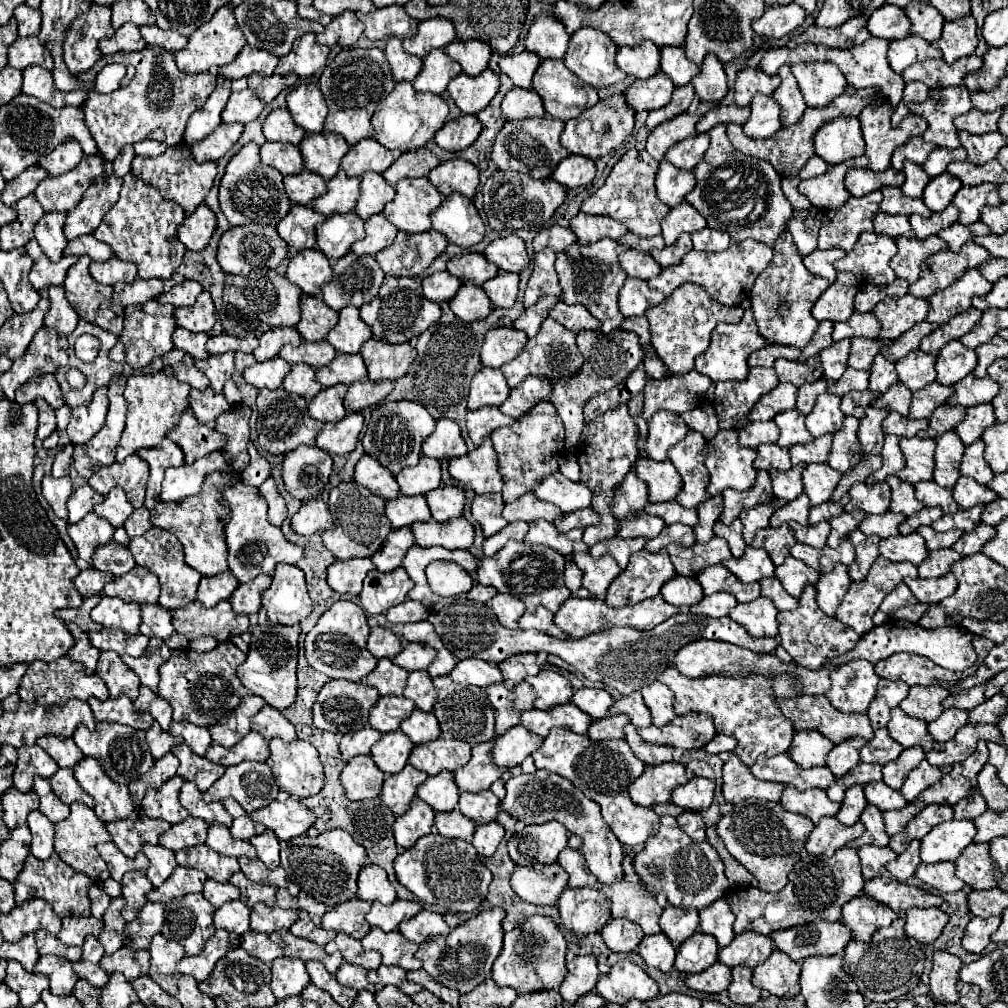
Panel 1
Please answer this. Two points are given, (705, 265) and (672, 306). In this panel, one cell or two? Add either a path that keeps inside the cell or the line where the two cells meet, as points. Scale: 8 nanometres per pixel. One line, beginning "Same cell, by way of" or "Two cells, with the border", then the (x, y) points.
Two cells, with the border (665, 297), (673, 294), (676, 288), (684, 284), (694, 283), (705, 288), (711, 299), (724, 304), (724, 306), (741, 306)

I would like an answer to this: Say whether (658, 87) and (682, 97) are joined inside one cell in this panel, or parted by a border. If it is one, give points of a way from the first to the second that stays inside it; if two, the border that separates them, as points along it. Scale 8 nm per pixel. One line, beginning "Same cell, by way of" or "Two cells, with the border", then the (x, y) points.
Two cells, with the border (649, 113), (652, 110), (659, 110), (667, 106), (675, 87)

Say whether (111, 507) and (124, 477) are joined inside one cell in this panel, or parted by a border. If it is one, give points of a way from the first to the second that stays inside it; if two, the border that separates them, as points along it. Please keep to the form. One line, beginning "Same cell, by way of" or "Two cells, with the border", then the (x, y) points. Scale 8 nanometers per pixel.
Two cells, with the border (105, 497), (112, 488), (119, 486), (124, 490), (130, 504), (135, 509)

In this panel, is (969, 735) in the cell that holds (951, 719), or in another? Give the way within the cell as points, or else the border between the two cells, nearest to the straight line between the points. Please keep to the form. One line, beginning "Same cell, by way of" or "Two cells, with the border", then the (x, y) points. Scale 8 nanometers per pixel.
Two cells, with the border (935, 741), (949, 742), (950, 740), (952, 740), (952, 738), (954, 738), (956, 732), (958, 732), (960, 728), (963, 728), (968, 723)

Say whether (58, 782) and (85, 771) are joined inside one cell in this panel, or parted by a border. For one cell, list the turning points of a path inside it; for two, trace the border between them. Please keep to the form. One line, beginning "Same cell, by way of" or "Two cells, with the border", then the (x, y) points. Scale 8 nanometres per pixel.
Two cells, with the border (73, 769), (74, 776), (80, 783), (80, 786), (94, 799), (95, 806), (93, 808)

